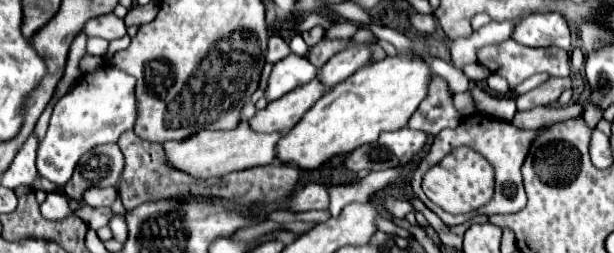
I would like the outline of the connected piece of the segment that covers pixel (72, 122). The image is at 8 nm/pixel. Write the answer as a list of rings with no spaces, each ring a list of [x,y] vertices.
[[[106,65],[106,69],[102,67],[98,71],[84,73],[78,83],[54,105],[48,131],[38,147],[38,173],[48,181],[64,187],[84,153],[92,151],[98,145],[118,143],[122,133],[132,131],[138,117],[134,85],[136,79],[132,75],[112,65]]]

